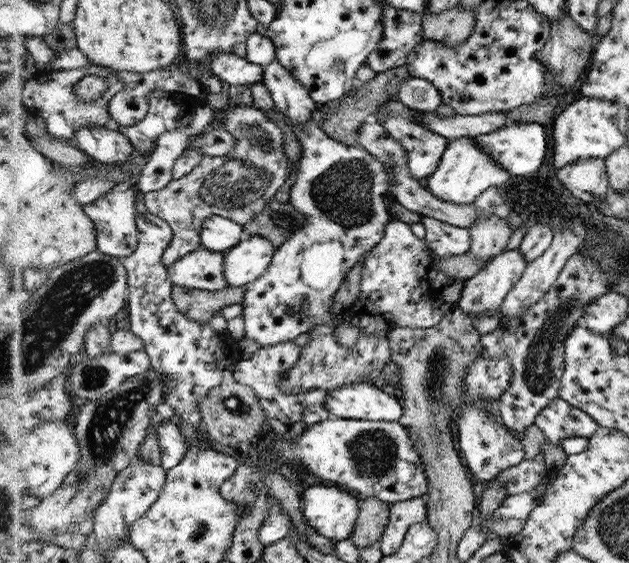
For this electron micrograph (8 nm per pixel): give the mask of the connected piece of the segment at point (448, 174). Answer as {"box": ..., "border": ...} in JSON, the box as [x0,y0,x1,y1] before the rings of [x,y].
{"box":[427,136,512,204],"border":[[[469,136],[448,139],[447,150],[443,152],[438,170],[428,177],[427,189],[432,195],[456,204],[470,204],[475,202],[480,195],[492,186],[506,184],[512,175],[508,169],[500,167],[482,147],[478,147]]]}

